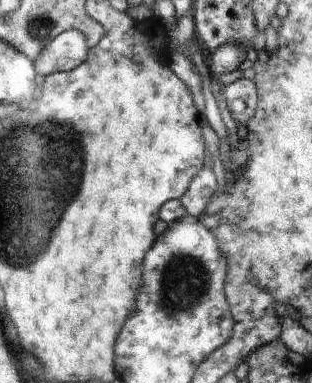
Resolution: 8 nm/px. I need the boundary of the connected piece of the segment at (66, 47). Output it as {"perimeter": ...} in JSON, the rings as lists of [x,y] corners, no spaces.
{"perimeter":[[[82,29],[66,30],[42,49],[40,55],[34,59],[34,65],[36,66],[38,76],[45,78],[52,76],[54,71],[72,71],[72,69],[77,68],[80,64],[84,64],[88,59],[90,51],[92,51],[92,48],[87,32]]]}

